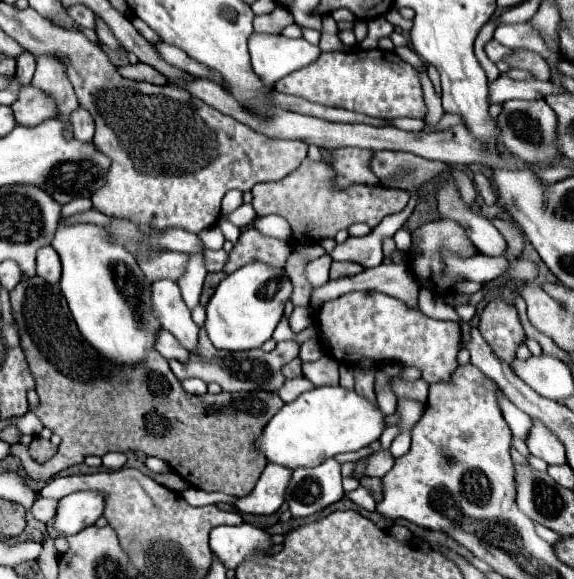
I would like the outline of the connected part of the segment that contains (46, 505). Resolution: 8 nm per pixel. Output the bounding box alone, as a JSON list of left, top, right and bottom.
[30,498,56,524]

